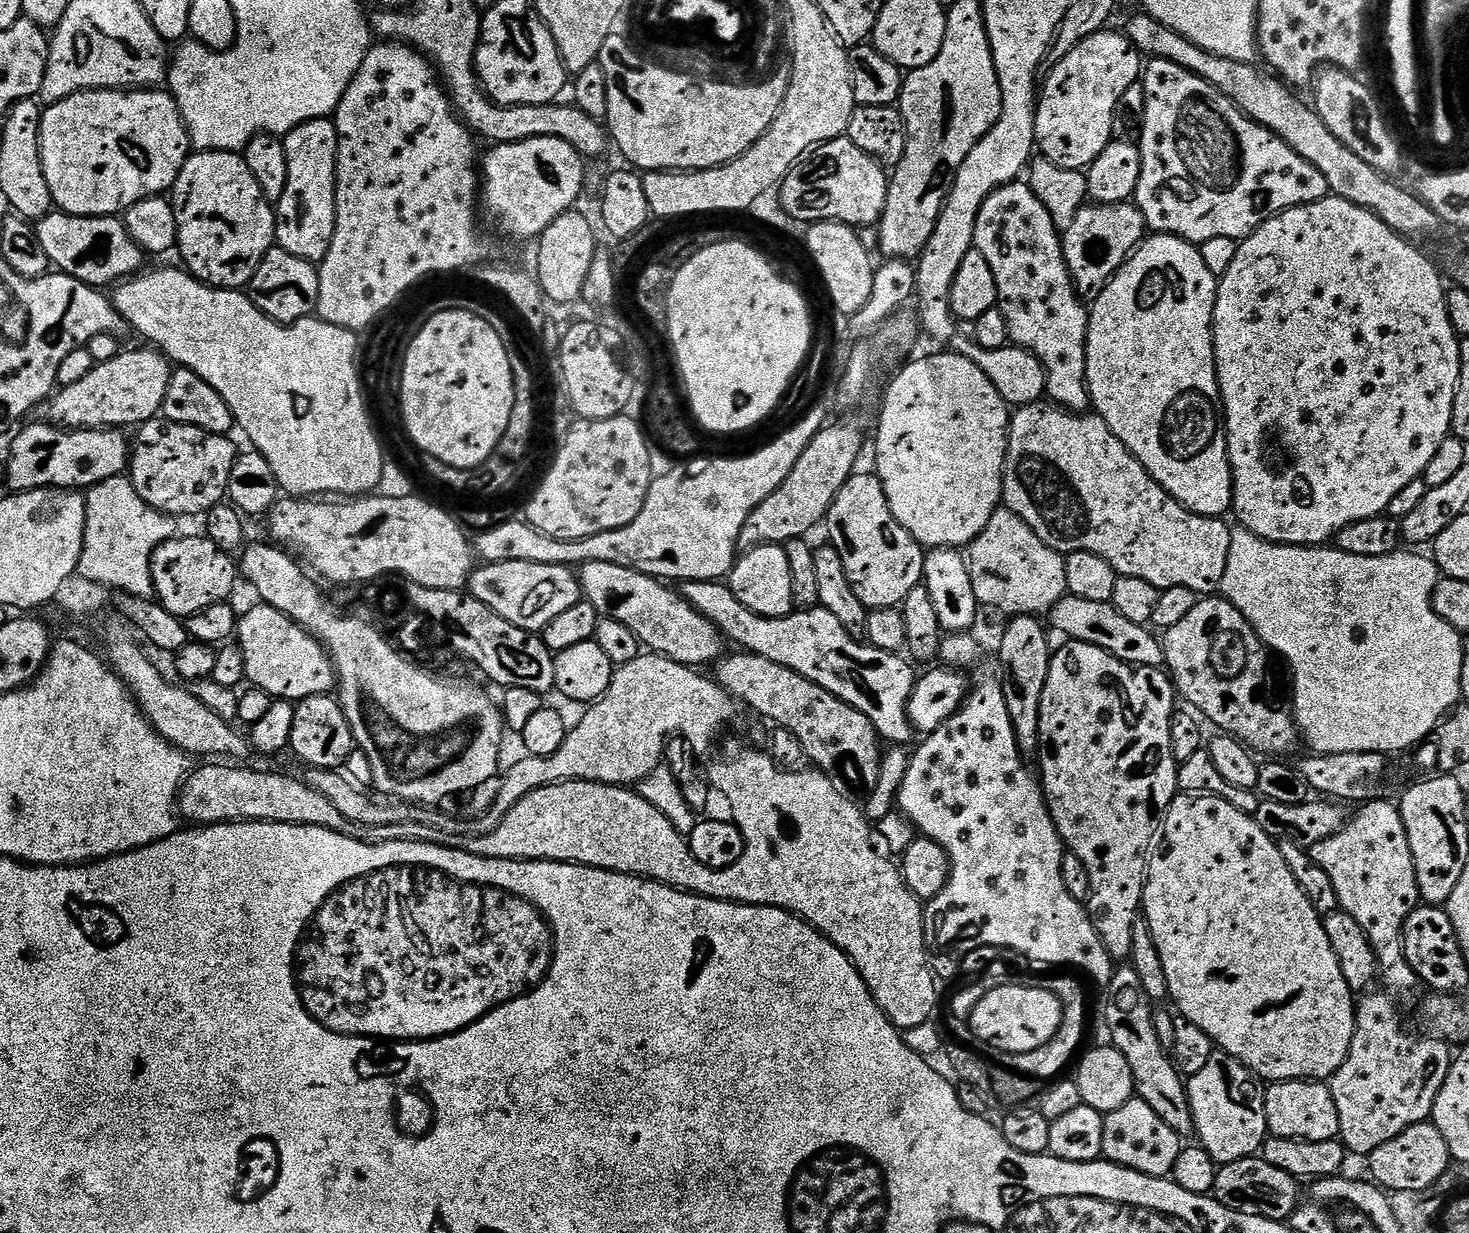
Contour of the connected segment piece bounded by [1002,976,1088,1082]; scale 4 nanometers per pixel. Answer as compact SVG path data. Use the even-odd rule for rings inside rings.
M1036 976L1030 980L1030 984L1033 988L1050 990L1050 994L1054 994L1060 1000L1060 1004L1064 1007L1064 1021L1060 1023L1058 1034L1054 1034L1054 1038L1046 1046L1038 1046L1038 1050L1029 1052L1009 1052L1003 1057L1002 1064L1003 1067L1024 1076L1052 1082L1061 1074L1067 1073L1064 1071L1067 1070L1068 1063L1070 1068L1081 1051L1080 1043L1084 1040L1084 1027L1088 1024L1088 996L1084 993L1083 986L1072 976Z

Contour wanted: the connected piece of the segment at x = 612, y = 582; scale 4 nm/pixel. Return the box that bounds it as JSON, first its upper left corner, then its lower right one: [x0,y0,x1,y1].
[578,562,726,666]

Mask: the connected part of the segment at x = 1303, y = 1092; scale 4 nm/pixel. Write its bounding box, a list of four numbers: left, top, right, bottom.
[1265,1080,1339,1142]

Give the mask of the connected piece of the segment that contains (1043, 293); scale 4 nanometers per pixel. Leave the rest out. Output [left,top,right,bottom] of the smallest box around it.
[974,182,1090,414]

